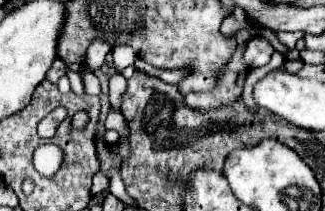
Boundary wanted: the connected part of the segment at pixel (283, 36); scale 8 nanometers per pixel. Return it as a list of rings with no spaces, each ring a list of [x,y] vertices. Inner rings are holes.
[[[277,31],[276,36],[278,40],[288,49],[294,49],[298,40],[304,37],[304,33],[301,31],[297,32]]]

